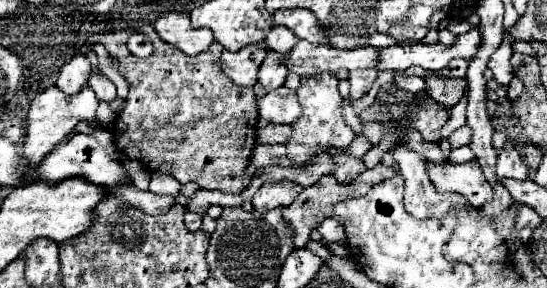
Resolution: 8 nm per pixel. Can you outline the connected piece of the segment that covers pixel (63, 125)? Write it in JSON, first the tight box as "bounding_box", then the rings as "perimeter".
{"bounding_box":[24,86,98,178],"perimeter":[[[56,86],[36,96],[28,112],[28,128],[26,128],[26,142],[24,142],[24,160],[28,168],[26,176],[36,178],[38,164],[76,128],[78,122],[96,124],[96,108],[98,108],[98,98],[90,86],[86,86],[76,96],[66,96]]]}

